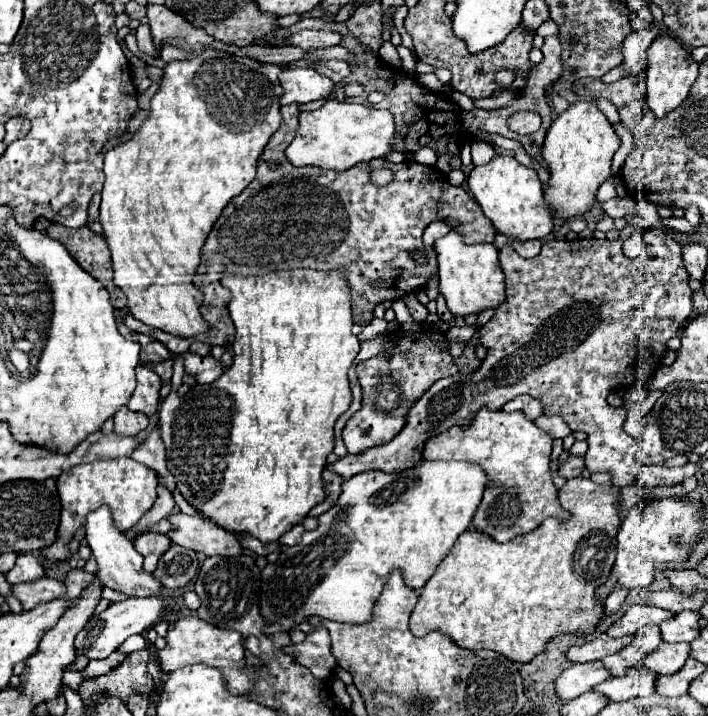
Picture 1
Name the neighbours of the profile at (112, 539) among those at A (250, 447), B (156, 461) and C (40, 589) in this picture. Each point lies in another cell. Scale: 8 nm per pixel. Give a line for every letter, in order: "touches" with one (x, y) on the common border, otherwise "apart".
A: apart
B: apart
C: apart

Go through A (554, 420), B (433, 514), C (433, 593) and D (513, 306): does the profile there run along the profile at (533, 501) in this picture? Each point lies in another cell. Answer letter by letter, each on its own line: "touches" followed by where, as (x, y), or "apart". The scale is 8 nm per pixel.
A: touches (543, 429)
B: touches (470, 461)
C: touches (533, 529)
D: touches (457, 425)

